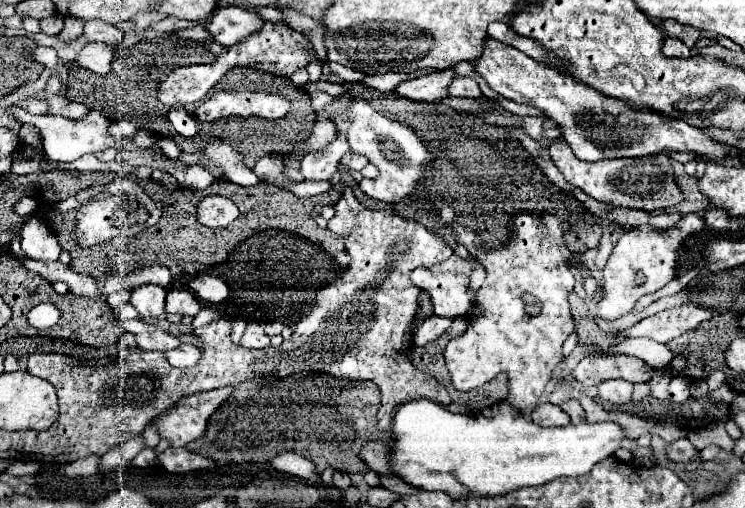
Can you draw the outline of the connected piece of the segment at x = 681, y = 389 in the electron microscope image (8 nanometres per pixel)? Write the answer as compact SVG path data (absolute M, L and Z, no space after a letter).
M677 375L673 380L671 380L671 384L669 384L669 400L673 400L673 402L687 402L690 395L691 382L689 378L683 375Z

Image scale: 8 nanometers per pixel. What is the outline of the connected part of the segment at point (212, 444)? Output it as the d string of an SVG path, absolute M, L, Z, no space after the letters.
M295 374L285 380L255 378L233 390L225 404L211 416L205 436L197 442L189 442L187 450L223 462L269 462L283 452L295 452L315 462L315 472L323 472L327 466L365 468L365 462L359 458L359 448L369 440L383 440L383 434L377 428L379 406L379 388L373 386L373 382L339 382L327 374Z

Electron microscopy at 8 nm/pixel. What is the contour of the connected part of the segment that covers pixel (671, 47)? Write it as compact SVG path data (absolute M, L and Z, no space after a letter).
M669 38L669 44L663 46L663 54L665 56L683 56L689 58L689 48L679 40L679 38Z

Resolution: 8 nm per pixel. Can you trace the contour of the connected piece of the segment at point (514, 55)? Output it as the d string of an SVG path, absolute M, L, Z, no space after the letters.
M485 40L485 52L481 52L481 56L477 56L477 60L471 60L475 72L485 78L485 82L489 84L489 88L493 92L497 92L499 96L507 98L507 100L515 100L519 104L529 104L535 106L539 110L545 112L547 118L551 118L563 132L567 144L571 146L573 154L579 160L587 160L587 162L597 162L597 160L605 160L605 158L641 158L641 156L655 156L655 154L663 154L663 152L693 152L697 158L695 160L703 160L703 162L725 162L729 156L729 148L717 140L713 140L711 136L707 136L701 128L693 128L683 120L673 120L673 118L665 118L657 112L635 112L631 110L625 102L615 100L615 98L607 98L599 92L595 92L593 88L575 82L571 76L563 76L559 70L549 68L545 64L537 64L537 60L525 56L523 52L505 46L497 40Z

